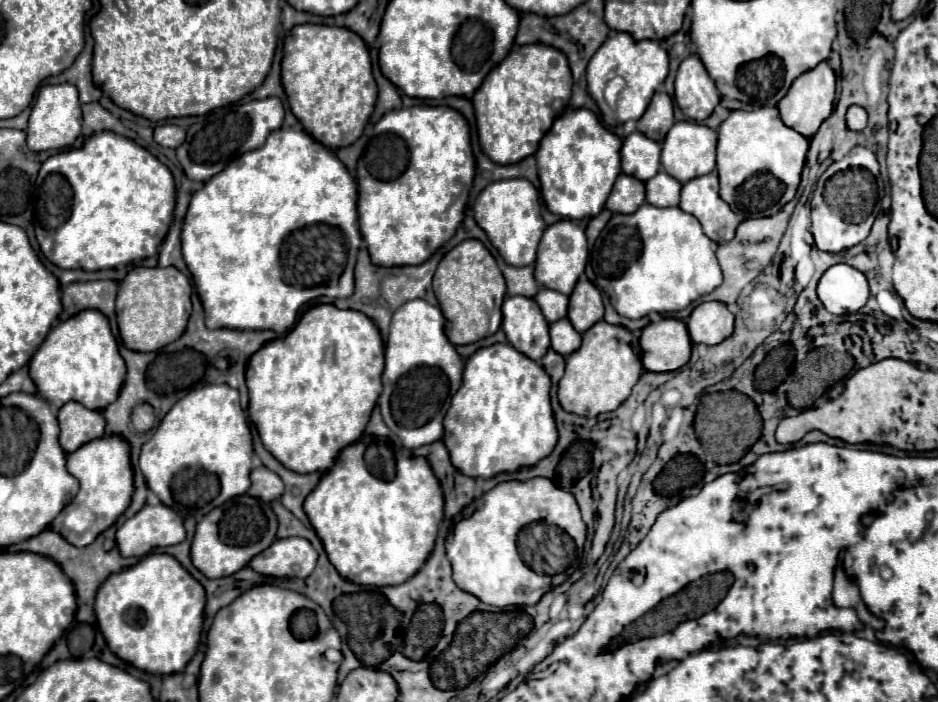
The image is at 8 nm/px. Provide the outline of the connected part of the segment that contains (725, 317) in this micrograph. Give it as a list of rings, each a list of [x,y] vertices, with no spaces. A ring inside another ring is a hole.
[[[722,302],[698,304],[688,322],[688,332],[696,344],[720,344],[734,330],[734,314]]]

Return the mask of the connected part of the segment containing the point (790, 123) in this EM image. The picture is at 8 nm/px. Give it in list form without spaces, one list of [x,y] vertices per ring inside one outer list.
[[[820,62],[816,68],[804,72],[800,78],[796,78],[796,82],[790,86],[788,94],[778,102],[778,110],[780,110],[784,124],[788,128],[800,132],[806,138],[814,136],[818,132],[820,124],[830,116],[830,112],[834,108],[836,80],[837,76],[828,62]]]

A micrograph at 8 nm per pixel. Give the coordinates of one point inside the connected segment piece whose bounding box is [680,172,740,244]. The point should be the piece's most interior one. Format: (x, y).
(700, 197)

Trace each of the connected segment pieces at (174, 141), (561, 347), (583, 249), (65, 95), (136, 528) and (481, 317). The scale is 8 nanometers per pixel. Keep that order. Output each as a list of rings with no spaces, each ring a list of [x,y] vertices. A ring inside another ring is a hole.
[[[162,124],[154,128],[154,140],[160,146],[168,146],[168,148],[178,148],[180,142],[184,142],[184,134],[186,130],[174,124]]]
[[[562,318],[560,322],[550,324],[550,338],[552,338],[552,350],[556,350],[562,356],[572,354],[582,344],[582,336],[574,330],[568,318]]]
[[[560,220],[544,230],[544,236],[538,246],[538,260],[536,260],[536,280],[556,292],[570,294],[574,290],[576,280],[586,268],[588,260],[588,244],[586,244],[586,232],[578,222],[572,220]]]
[[[46,84],[38,90],[36,102],[32,106],[28,124],[28,148],[34,152],[42,150],[66,150],[74,144],[82,128],[82,110],[78,100],[78,90],[72,84]]]
[[[144,506],[116,532],[122,556],[144,556],[154,548],[180,544],[186,538],[182,516],[170,506]]]
[[[464,240],[456,248],[452,248],[440,260],[432,286],[438,298],[438,306],[448,322],[446,336],[454,346],[472,344],[494,334],[500,328],[500,306],[506,296],[506,282],[494,256],[480,240]]]

